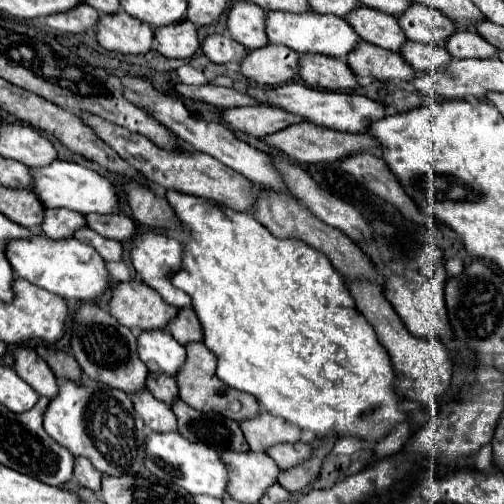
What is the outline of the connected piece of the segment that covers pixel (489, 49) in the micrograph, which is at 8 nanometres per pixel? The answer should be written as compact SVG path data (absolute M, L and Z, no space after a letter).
M458 29L450 41L446 41L446 51L454 59L490 59L496 57L496 47L492 47L486 39L482 39L476 31Z

